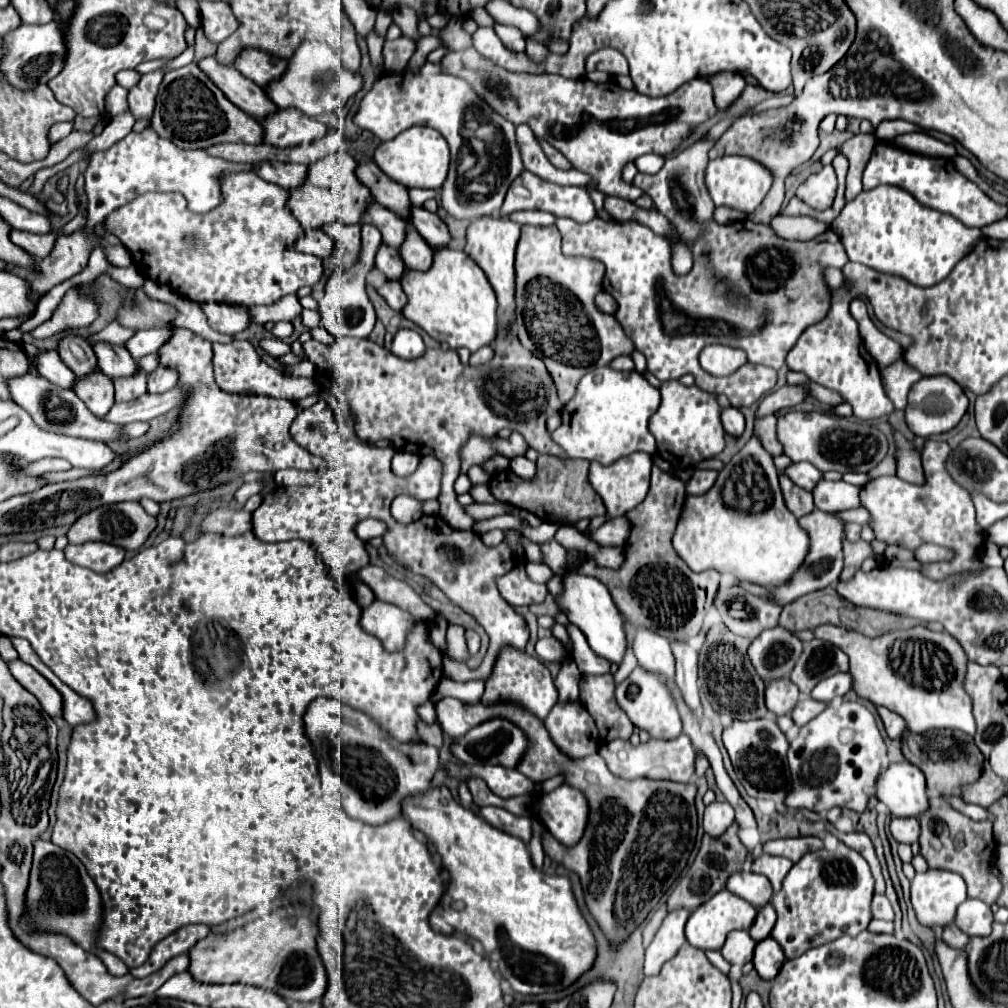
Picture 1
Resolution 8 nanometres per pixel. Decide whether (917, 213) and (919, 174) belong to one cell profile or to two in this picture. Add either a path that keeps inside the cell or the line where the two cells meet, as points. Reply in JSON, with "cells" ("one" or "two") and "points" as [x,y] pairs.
{"cells":"two","points":[[862,191],[872,190],[880,185],[895,185],[909,192],[923,206],[953,215],[959,222],[962,222],[969,228],[981,229]]}

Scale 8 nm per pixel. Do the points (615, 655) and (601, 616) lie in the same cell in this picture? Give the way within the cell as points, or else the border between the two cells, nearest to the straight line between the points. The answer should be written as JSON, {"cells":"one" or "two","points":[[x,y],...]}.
{"cells":"one","points":[[616,644]]}

